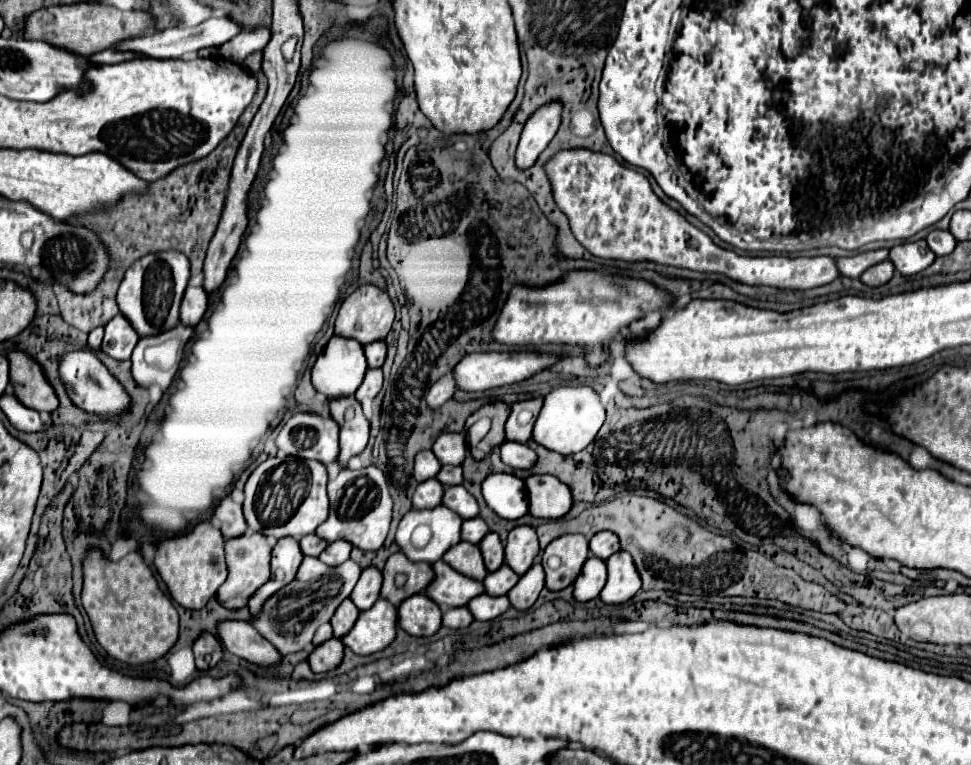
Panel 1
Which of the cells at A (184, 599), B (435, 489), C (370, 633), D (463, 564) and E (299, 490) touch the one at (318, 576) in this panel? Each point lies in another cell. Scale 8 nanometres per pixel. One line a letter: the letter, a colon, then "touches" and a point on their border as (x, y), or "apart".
A: apart
B: apart
C: apart
D: apart
E: apart

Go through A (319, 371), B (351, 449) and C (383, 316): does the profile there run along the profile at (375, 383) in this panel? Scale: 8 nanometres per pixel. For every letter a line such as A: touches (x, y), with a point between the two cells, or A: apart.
A: touches (362, 381)
B: touches (357, 400)
C: apart

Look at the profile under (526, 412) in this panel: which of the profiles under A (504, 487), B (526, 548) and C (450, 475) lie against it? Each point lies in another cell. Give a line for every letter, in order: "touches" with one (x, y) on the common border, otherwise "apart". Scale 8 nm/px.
A: apart
B: apart
C: apart

